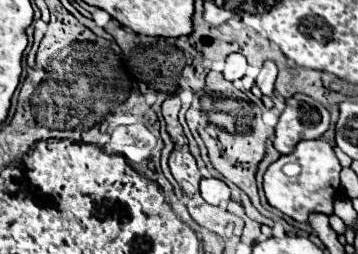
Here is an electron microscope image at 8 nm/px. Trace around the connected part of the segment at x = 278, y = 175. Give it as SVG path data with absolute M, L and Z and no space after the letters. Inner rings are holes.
M304 140L292 154L280 156L268 166L264 174L266 200L272 208L296 222L308 222L308 216L318 212L330 216L334 212L334 200L340 194L340 168L342 166L326 140Z

